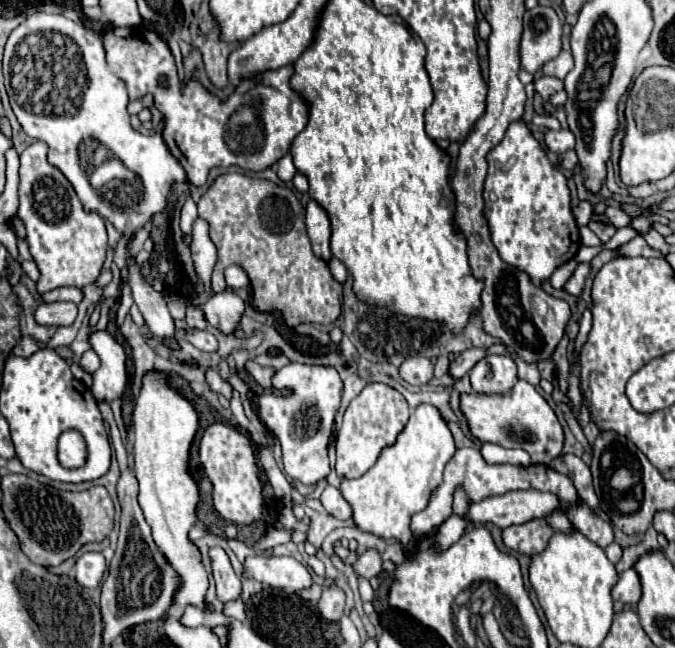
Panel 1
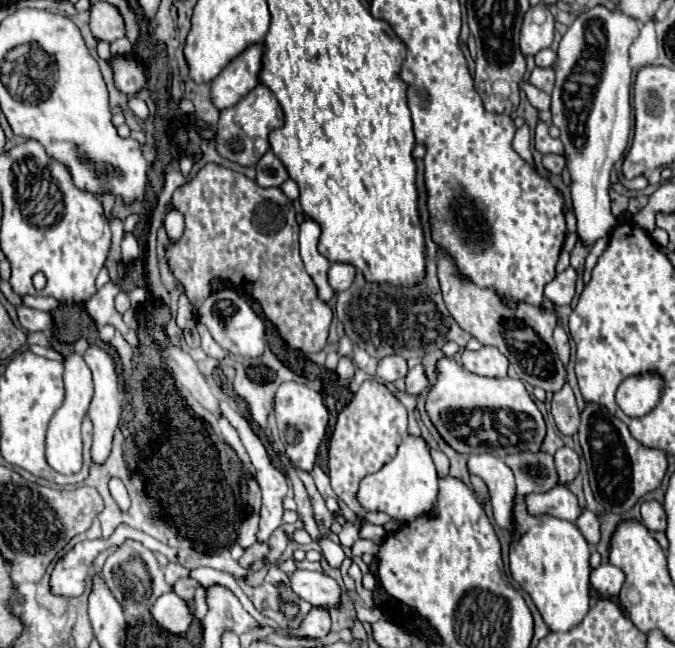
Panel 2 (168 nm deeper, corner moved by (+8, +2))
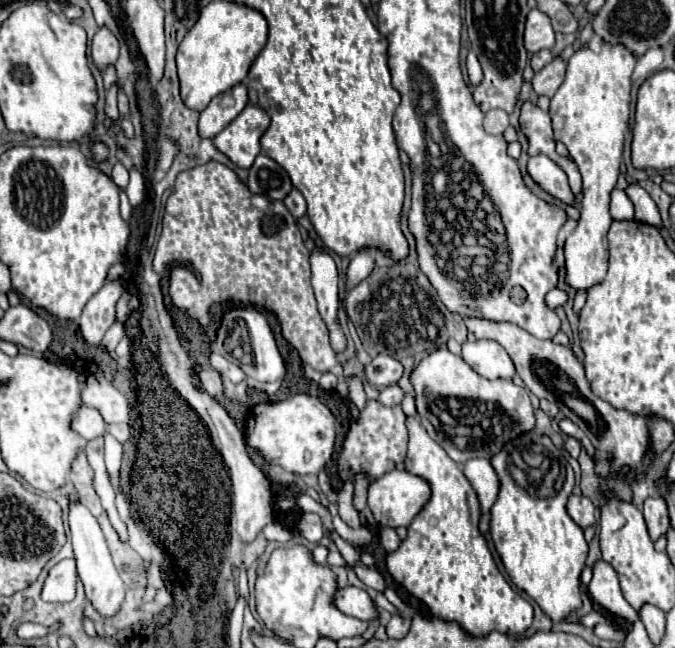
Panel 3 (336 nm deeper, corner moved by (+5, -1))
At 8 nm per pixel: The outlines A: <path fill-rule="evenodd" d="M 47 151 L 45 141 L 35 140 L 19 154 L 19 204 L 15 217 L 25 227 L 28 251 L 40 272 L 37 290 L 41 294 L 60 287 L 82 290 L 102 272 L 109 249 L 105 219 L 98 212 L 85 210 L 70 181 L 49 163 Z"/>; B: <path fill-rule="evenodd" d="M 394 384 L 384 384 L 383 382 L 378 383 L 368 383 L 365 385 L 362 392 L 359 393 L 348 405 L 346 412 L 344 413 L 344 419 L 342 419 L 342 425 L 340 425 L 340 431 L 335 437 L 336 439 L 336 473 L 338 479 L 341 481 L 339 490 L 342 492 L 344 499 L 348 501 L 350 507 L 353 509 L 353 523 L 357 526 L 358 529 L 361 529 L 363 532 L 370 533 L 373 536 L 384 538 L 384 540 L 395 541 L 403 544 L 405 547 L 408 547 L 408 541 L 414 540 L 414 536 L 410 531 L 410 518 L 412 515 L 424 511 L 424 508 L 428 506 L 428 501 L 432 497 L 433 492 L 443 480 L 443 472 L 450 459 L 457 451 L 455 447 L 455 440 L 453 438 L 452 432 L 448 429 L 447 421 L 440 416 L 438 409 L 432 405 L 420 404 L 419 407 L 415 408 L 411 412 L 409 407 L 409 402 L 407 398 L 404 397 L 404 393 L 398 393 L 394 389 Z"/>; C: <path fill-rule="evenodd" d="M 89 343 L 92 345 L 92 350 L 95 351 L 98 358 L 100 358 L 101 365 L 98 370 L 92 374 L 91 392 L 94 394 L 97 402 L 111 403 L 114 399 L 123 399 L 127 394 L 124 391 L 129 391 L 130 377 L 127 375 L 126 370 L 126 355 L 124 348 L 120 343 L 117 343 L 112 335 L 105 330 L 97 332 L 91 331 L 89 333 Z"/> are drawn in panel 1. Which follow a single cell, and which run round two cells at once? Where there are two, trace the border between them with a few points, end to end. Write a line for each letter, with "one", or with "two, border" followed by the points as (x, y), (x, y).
A: one
B: two, border (411, 412), (395, 442), (379, 454), (373, 465), (361, 475), (341, 482)
C: one

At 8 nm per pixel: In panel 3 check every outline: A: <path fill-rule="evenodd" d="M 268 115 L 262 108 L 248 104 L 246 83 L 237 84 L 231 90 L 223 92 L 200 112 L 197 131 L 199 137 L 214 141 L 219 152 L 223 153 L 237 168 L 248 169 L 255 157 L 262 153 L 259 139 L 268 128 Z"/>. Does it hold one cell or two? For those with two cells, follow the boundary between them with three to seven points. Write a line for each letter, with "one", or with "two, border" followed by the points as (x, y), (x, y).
A: two, border (248, 105), (230, 122), (214, 140)

